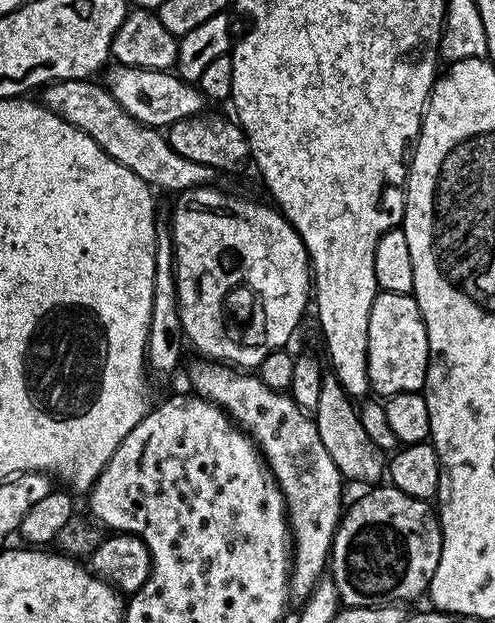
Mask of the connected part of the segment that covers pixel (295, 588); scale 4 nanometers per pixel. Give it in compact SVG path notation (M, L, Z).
M197 358L194 361L189 368L189 384L193 387L190 389L203 399L210 400L212 404L218 404L253 439L271 475L277 479L281 493L285 495L285 511L289 517L291 533L289 595L294 601L304 602L326 573L329 553L333 551L333 535L336 534L343 515L343 503L341 504L343 477L339 474L335 462L331 462L331 454L327 454L323 441L319 439L316 419L303 411L293 401L288 391L277 391L271 386L263 386L263 382L256 374L246 374L236 367L216 360Z

